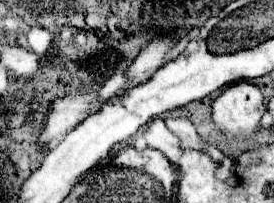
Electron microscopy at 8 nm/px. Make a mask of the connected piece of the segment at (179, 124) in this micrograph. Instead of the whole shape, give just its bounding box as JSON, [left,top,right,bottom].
[165,117,223,161]

